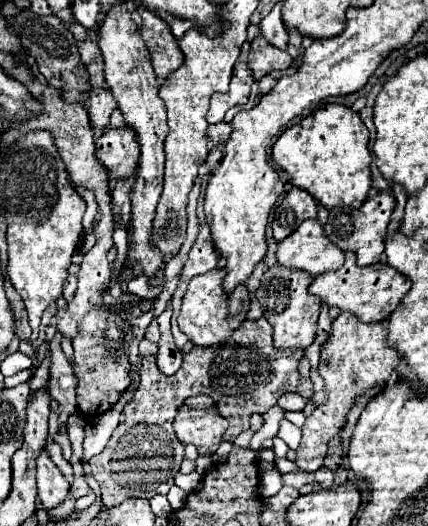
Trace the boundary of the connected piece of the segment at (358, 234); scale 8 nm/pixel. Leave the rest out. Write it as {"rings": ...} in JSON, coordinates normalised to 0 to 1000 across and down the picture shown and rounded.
{"rings":[[[886,363],[881,371],[862,375],[839,397],[815,394],[783,394],[769,401],[769,420],[759,428],[764,451],[801,477],[829,477],[839,504],[871,504],[890,492],[900,473],[904,428],[914,420],[914,405],[923,397],[923,375],[914,363]]]}

